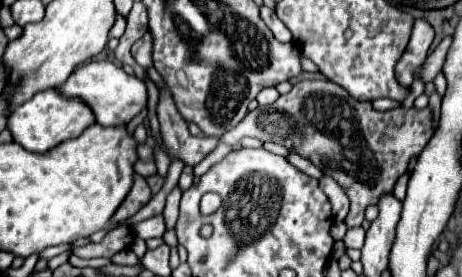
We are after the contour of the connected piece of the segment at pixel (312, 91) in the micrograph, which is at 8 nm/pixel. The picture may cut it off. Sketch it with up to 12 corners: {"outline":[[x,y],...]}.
{"outline":[[301,80],[241,136],[309,158],[349,196],[345,224],[431,140],[431,108],[379,112]]}

